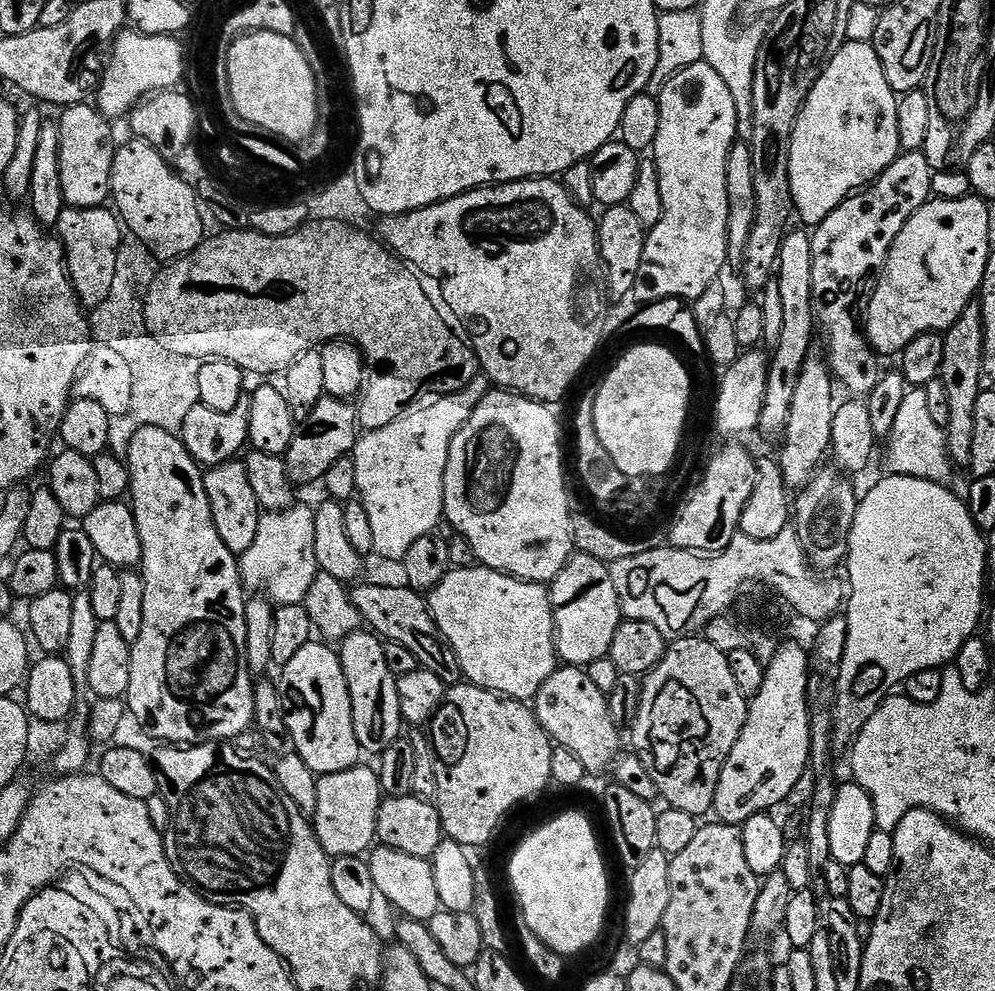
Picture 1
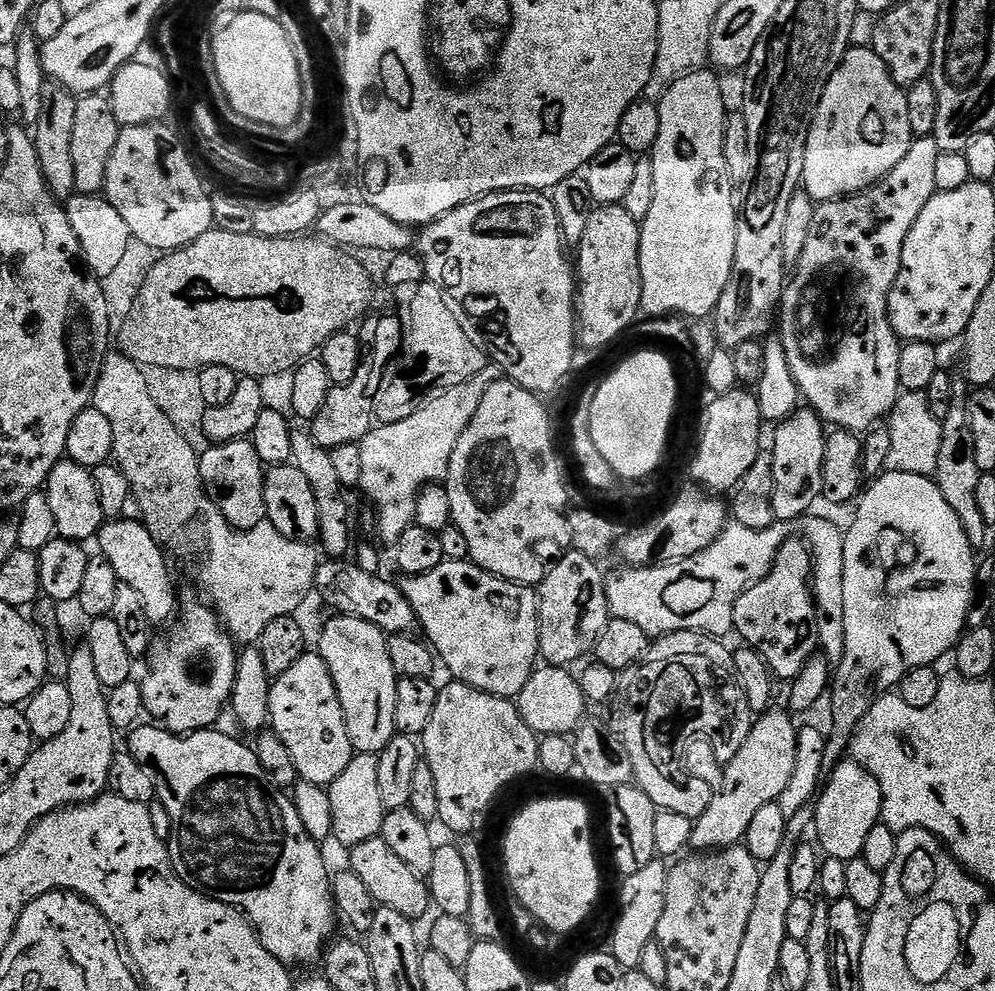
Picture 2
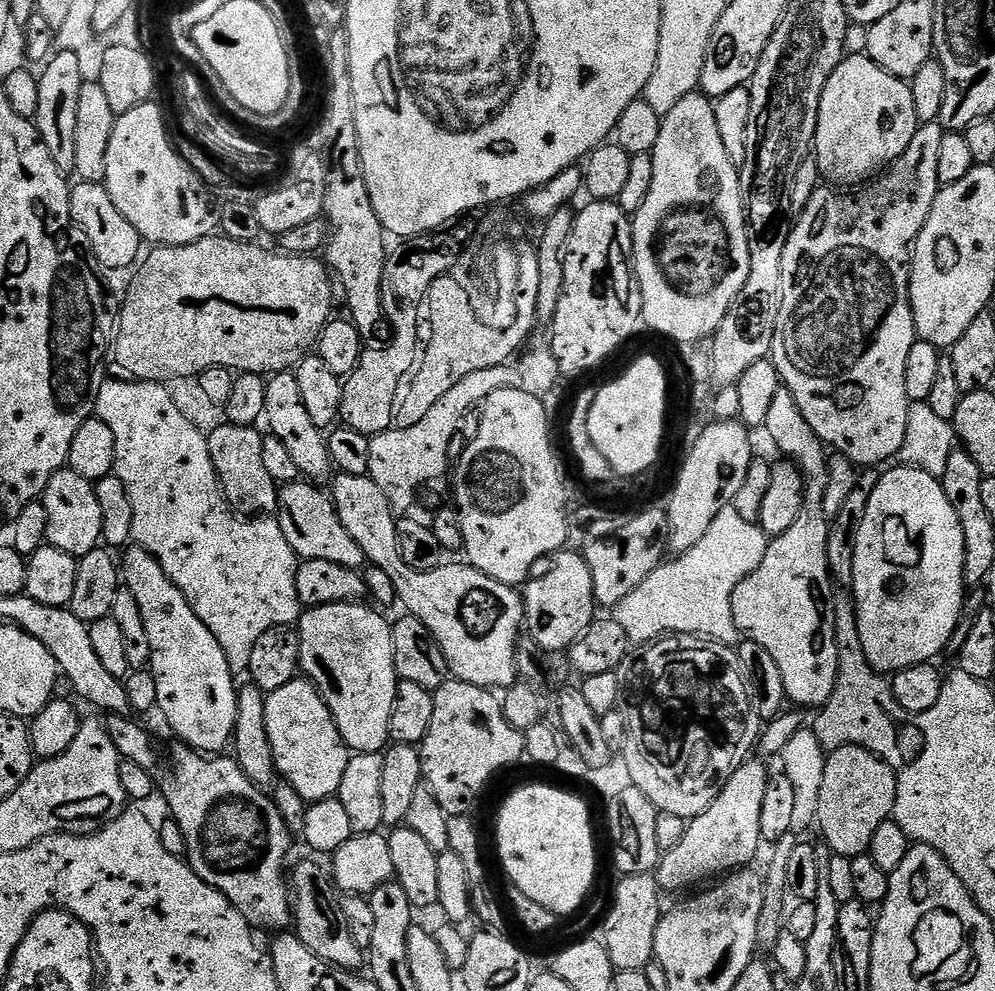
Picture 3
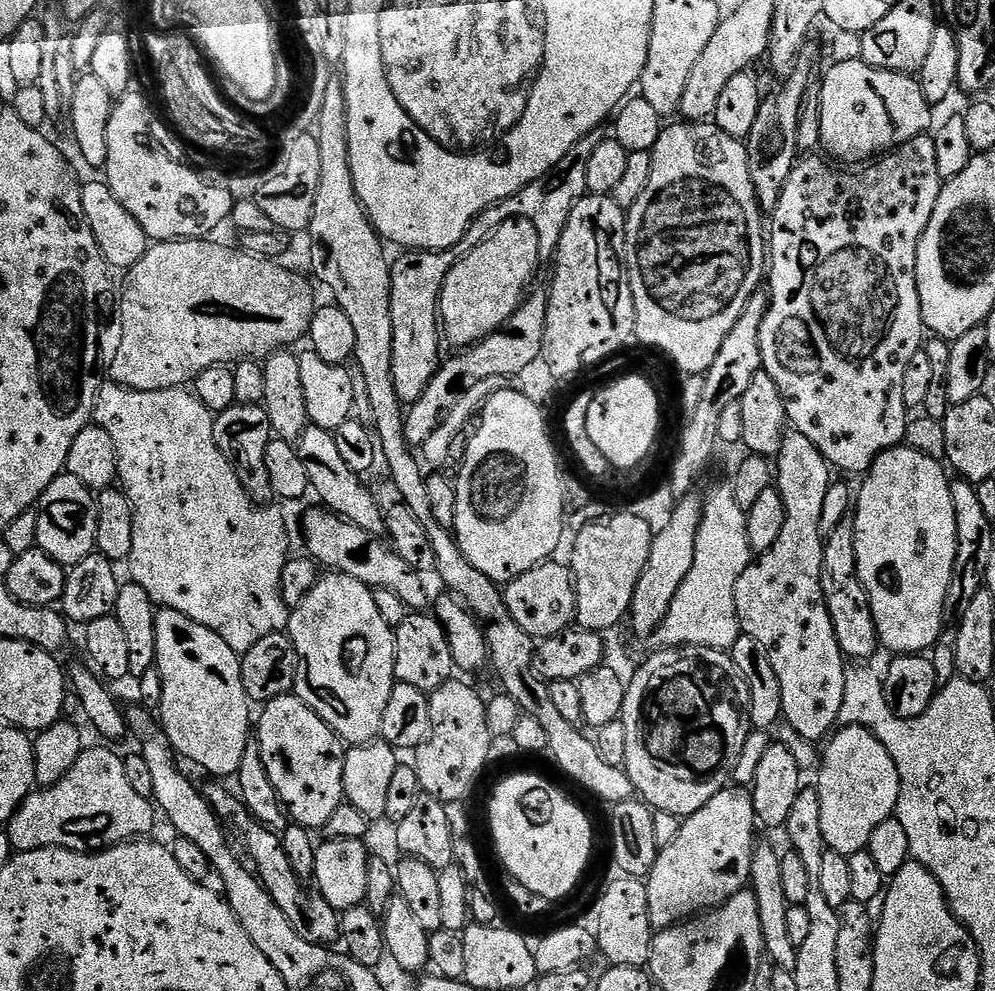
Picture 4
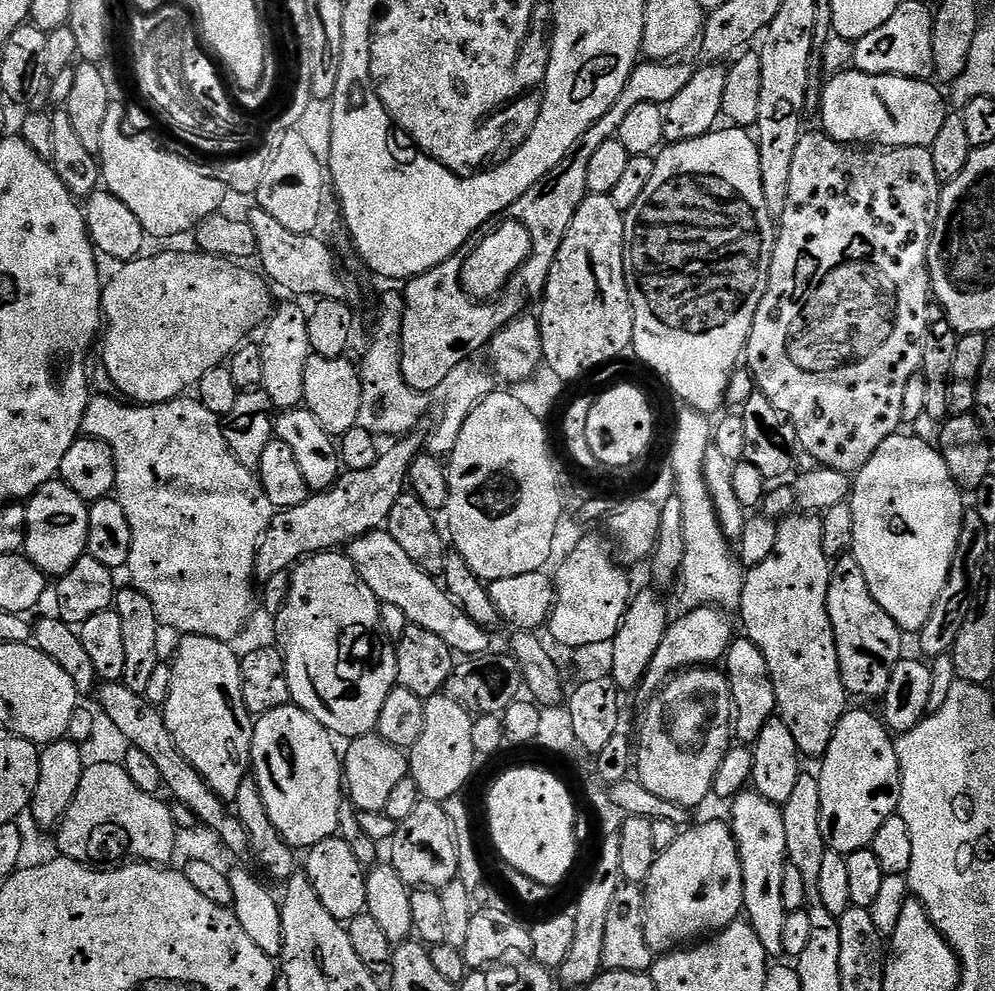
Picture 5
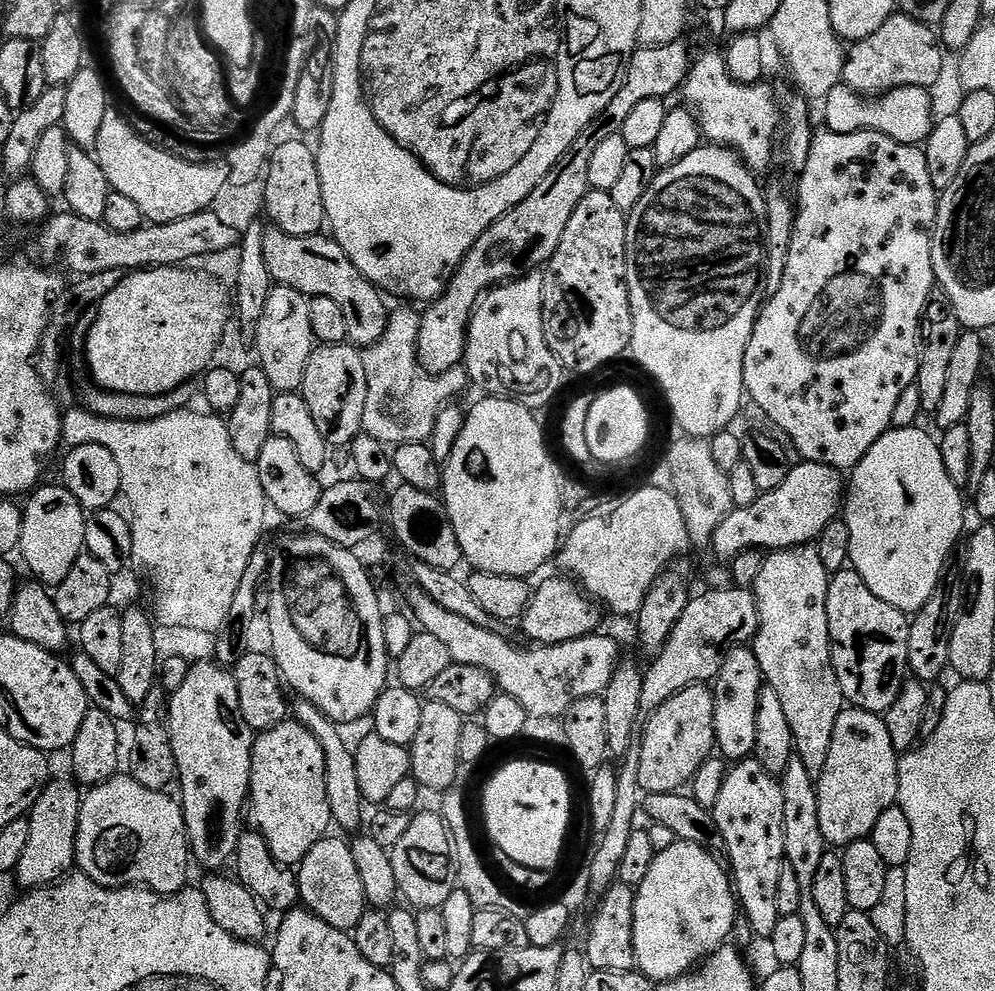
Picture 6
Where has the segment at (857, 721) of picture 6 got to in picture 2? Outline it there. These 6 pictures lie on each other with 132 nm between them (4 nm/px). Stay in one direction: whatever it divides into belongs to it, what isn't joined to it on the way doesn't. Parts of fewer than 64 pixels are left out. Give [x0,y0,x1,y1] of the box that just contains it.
[814,758,883,862]

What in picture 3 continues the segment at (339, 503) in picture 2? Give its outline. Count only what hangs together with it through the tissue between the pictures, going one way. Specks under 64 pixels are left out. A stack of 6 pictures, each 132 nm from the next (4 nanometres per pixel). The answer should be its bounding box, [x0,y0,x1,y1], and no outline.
[263,371,334,486]

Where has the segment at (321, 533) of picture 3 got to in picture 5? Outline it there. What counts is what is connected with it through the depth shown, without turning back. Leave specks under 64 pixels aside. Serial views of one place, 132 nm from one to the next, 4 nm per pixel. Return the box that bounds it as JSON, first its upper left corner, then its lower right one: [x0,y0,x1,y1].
[346,530,489,657]

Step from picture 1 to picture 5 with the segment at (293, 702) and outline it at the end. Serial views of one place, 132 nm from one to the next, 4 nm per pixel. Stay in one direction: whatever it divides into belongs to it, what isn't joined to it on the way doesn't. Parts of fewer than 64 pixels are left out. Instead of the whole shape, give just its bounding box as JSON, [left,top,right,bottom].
[252,704,342,850]

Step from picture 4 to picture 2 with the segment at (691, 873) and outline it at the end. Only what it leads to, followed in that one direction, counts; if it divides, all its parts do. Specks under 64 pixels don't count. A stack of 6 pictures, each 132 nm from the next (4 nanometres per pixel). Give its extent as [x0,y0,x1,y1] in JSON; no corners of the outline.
[691,710,797,850]

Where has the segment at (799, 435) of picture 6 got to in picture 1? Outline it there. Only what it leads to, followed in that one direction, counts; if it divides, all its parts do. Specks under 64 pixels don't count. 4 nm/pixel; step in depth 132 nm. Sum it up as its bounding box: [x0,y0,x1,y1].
[811,152,932,398]

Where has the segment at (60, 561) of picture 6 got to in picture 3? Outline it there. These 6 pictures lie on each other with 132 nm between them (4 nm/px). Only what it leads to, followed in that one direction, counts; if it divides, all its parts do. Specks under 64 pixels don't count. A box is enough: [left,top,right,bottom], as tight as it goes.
[42,470,102,558]

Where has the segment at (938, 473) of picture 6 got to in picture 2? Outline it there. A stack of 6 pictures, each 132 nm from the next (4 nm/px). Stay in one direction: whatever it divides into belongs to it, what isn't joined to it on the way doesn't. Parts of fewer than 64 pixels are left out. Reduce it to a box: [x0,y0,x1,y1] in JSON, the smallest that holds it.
[825,471,977,770]

